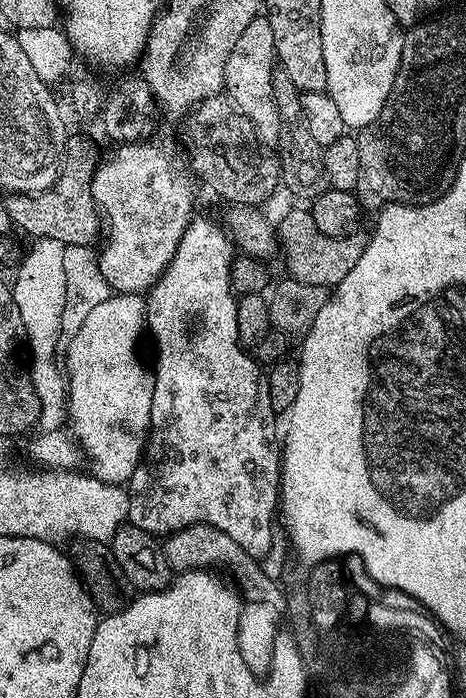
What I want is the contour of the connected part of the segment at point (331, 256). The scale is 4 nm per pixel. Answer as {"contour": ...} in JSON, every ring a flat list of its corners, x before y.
{"contour":[[296,208,277,223,277,241,280,256,284,258,289,277,311,285,334,288,354,268,364,253,368,238,363,231,347,235,346,238,330,238,314,226,309,209]]}

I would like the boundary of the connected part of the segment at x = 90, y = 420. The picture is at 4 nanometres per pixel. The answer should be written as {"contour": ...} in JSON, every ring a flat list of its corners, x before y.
{"contour":[[112,294,108,300,90,310,78,334,74,334,66,344,66,420,70,426,72,423,71,435,78,441,87,463,88,460,92,463,91,475,106,484,127,485,144,455,144,445,152,423,152,372,144,369,136,353,136,343,145,328,145,301,136,294]]}

